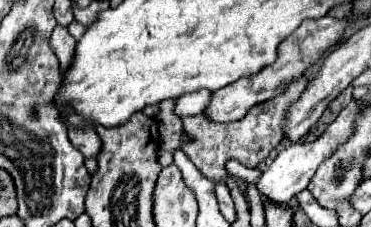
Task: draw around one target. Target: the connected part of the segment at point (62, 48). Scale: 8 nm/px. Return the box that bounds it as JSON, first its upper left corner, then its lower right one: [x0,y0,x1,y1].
[51,25,77,73]

